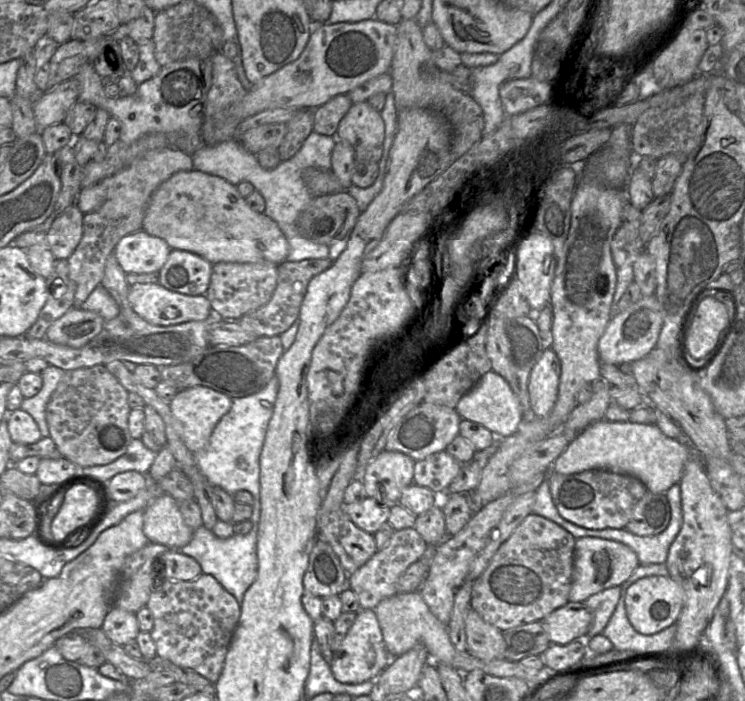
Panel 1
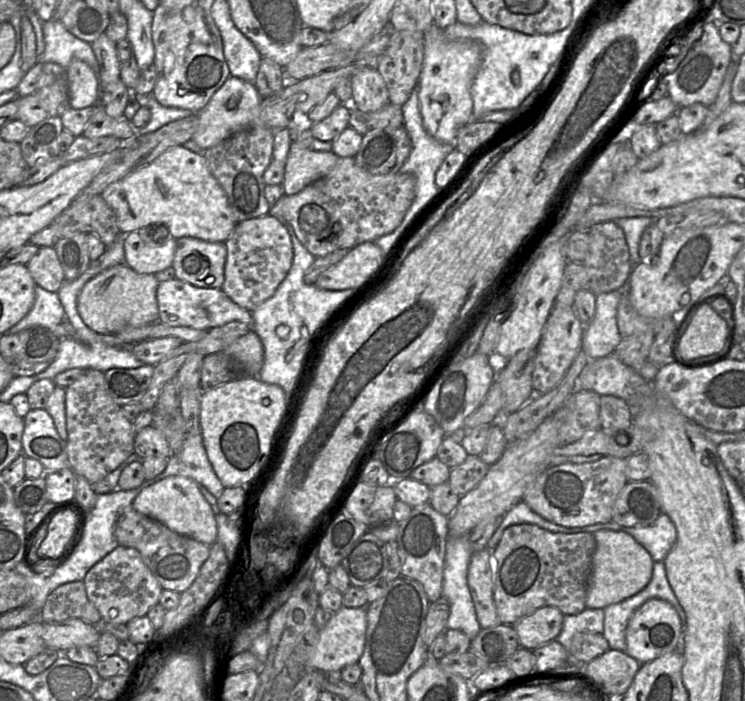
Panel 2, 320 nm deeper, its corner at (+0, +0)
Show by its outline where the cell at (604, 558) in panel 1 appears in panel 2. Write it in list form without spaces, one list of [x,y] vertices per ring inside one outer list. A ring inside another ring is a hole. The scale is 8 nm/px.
[[[598,530],[593,533],[596,549],[588,581],[586,608],[600,608],[621,602],[650,582],[654,561],[648,551],[631,535],[622,531]]]

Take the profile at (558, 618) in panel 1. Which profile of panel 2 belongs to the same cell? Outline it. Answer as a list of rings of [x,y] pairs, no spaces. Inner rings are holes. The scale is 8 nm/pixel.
[[[543,606],[537,609],[532,614],[523,617],[515,624],[507,624],[507,625],[513,625],[518,636],[520,647],[526,648],[528,650],[535,650],[538,647],[547,644],[557,638],[557,636],[560,634],[562,630],[564,616],[565,615],[558,608],[554,606]]]

